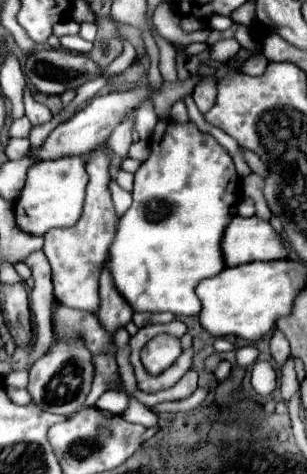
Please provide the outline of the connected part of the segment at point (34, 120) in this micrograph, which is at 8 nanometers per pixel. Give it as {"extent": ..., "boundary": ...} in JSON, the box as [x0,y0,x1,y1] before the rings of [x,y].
{"extent":[24,91,52,125],"boundary":[[[26,91],[26,95],[24,95],[24,105],[26,105],[26,117],[30,119],[31,125],[40,125],[40,123],[44,123],[44,121],[50,121],[50,117],[52,117],[50,109],[44,107],[44,105],[40,105],[40,103],[36,103],[36,101],[30,97],[28,91]]]}

